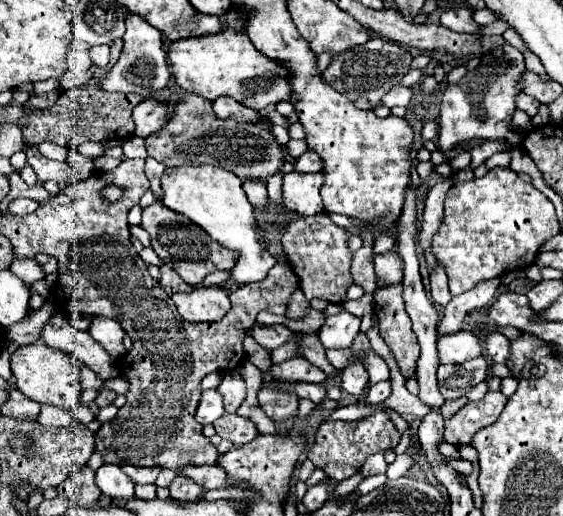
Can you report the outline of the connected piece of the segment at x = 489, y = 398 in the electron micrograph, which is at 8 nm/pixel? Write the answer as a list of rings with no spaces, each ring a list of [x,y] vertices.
[[[489,391],[479,401],[469,401],[455,415],[445,419],[443,439],[455,447],[471,445],[477,431],[493,425],[507,405],[507,397],[501,391]]]

